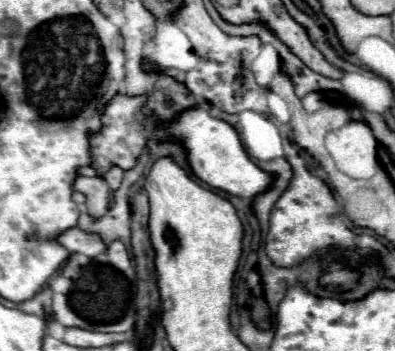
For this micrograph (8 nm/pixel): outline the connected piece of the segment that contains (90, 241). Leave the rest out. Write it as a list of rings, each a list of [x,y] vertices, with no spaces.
[[[70,228],[68,232],[60,234],[58,240],[68,252],[82,252],[90,258],[94,258],[98,254],[106,254],[106,250],[108,250],[108,246],[100,234],[84,232],[80,228]]]

